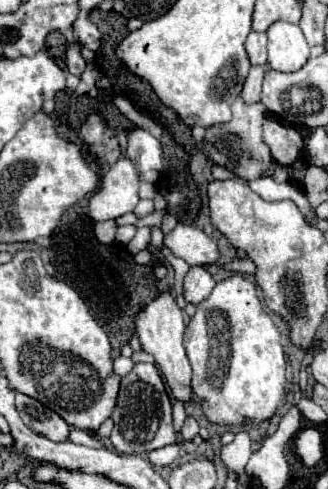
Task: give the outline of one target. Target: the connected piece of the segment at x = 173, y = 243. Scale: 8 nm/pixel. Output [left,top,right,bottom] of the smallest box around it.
[163,222,219,266]

